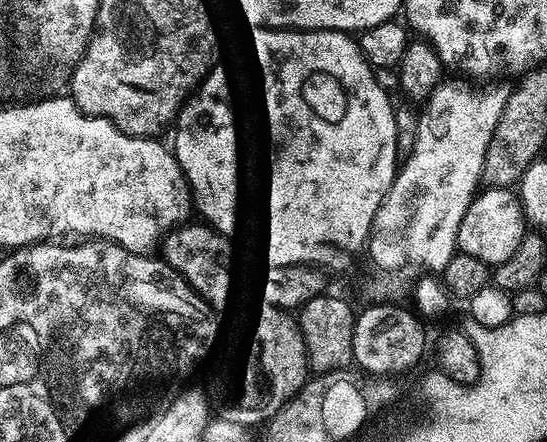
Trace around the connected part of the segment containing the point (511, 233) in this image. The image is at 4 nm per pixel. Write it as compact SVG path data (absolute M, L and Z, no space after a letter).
M488 187L476 195L469 206L459 231L459 252L476 256L489 266L504 264L517 254L523 239L529 232L529 220L520 197L506 188Z

